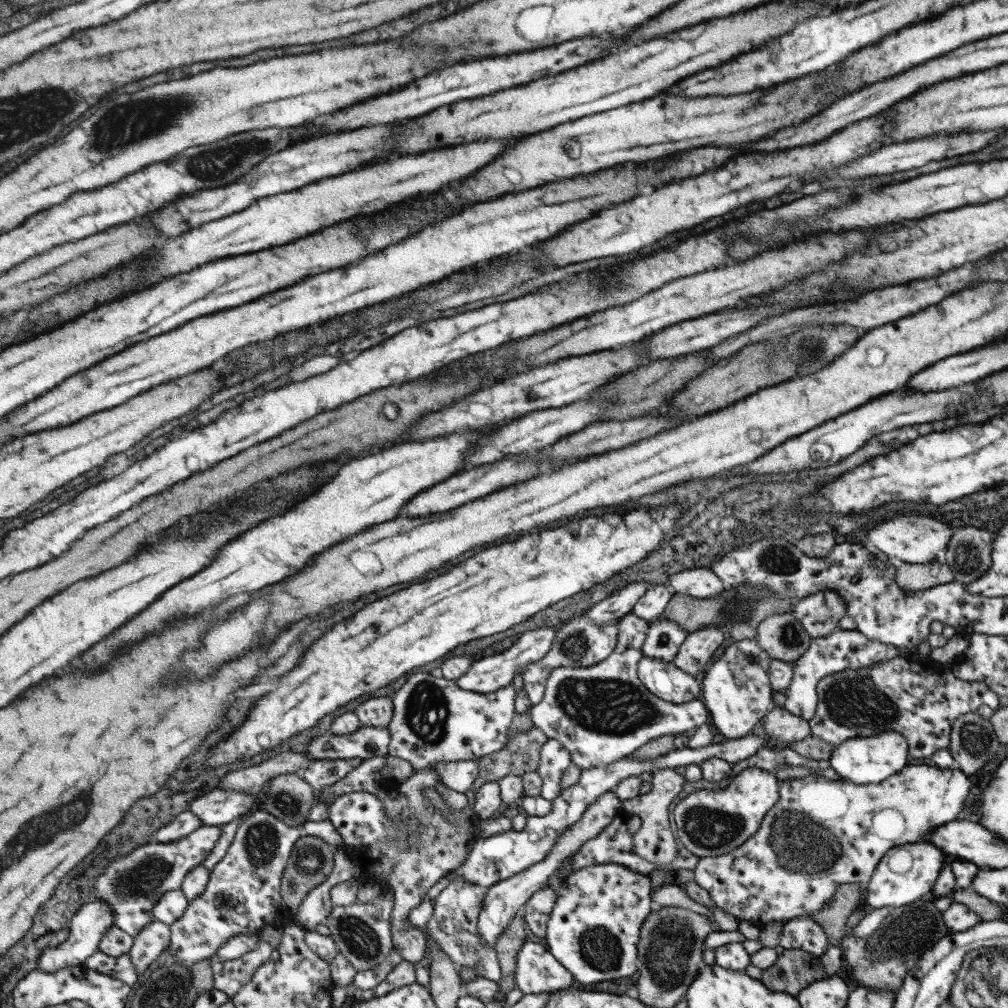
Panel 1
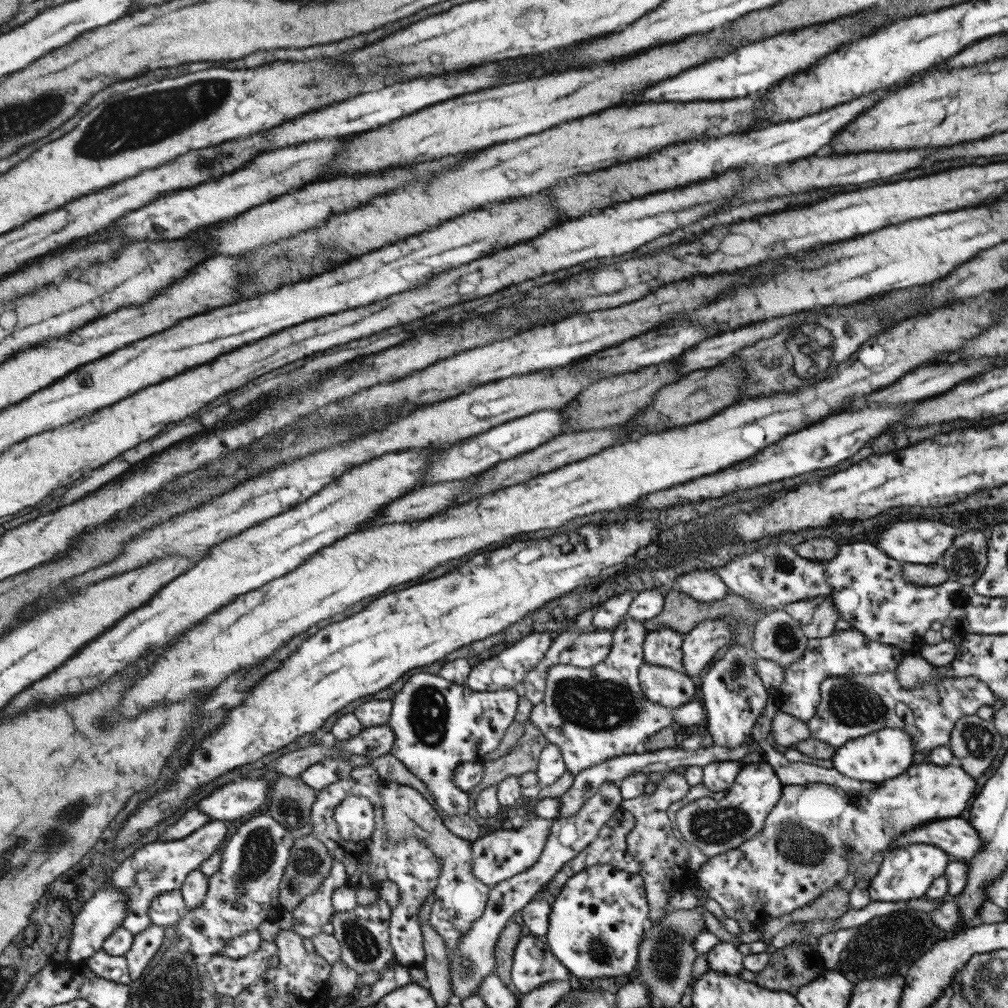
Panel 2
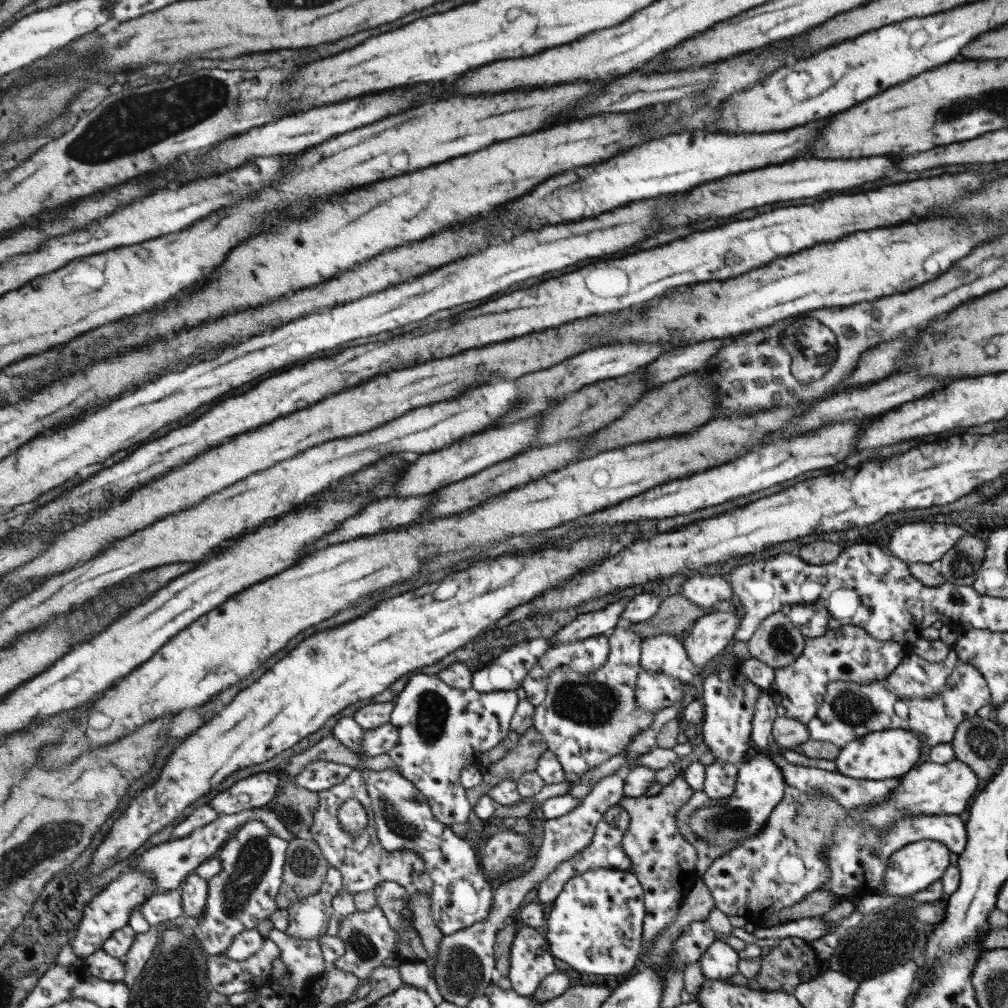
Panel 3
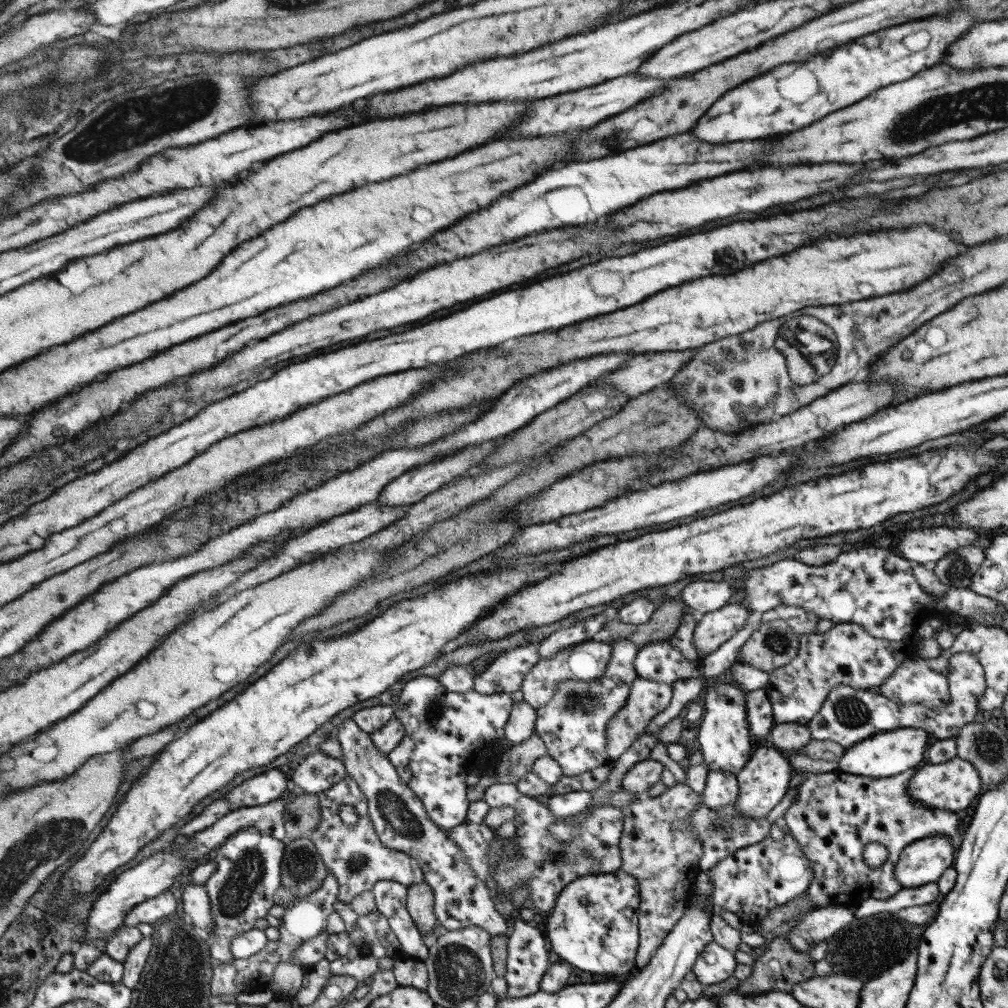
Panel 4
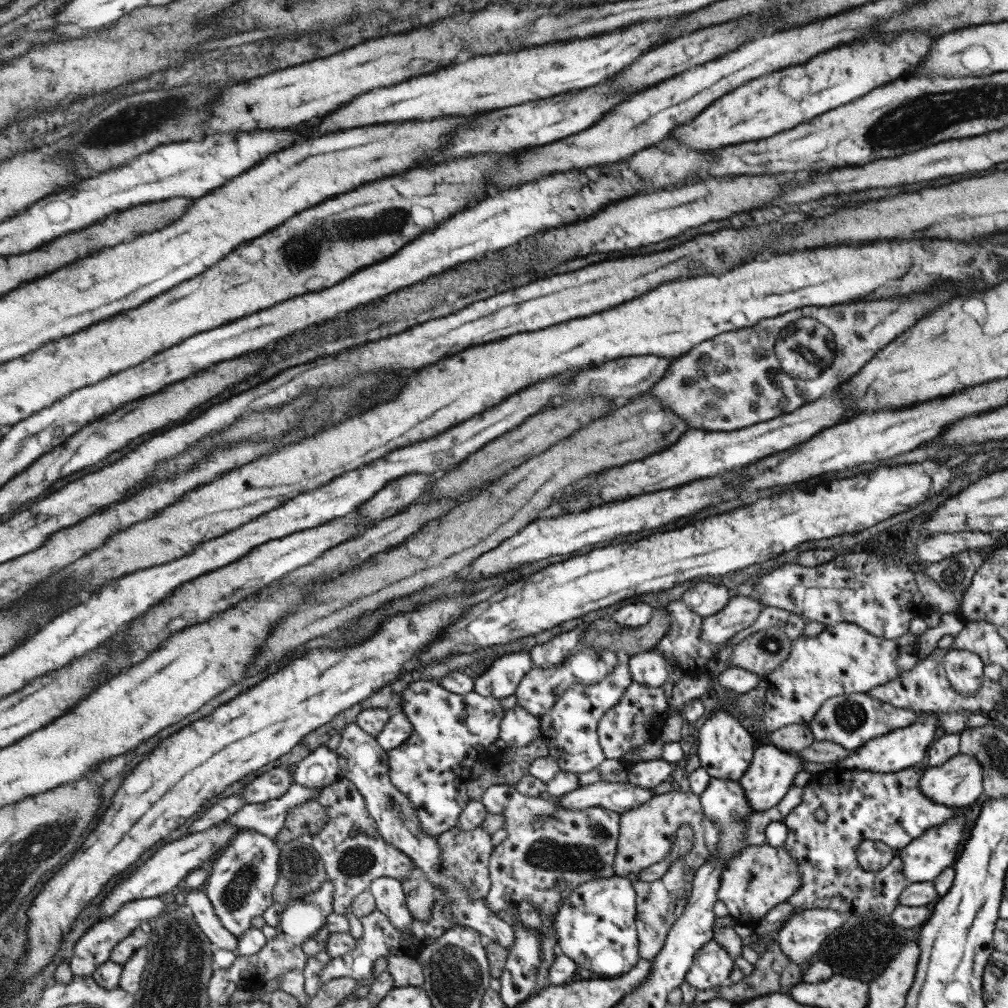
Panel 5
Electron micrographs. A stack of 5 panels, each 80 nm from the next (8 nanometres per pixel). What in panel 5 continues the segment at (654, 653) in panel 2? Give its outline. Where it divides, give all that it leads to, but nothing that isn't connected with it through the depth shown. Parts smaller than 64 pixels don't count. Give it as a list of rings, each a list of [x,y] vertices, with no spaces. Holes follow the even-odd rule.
[[[654,647],[635,654],[627,658],[628,671],[630,672],[632,682],[645,684],[648,687],[660,687],[666,681],[669,673],[674,673],[674,666],[658,652],[654,651]]]

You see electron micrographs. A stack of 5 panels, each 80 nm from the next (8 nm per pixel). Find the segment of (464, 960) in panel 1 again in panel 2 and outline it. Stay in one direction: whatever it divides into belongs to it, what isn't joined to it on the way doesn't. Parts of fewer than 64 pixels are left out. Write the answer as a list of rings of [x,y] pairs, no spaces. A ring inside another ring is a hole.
[[[380,780],[379,795],[383,799],[384,821],[388,840],[392,844],[401,844],[408,836],[414,840],[426,842],[432,856],[439,861],[441,872],[437,876],[434,898],[430,904],[428,916],[433,930],[444,940],[447,950],[456,950],[456,944],[471,928],[472,922],[481,916],[485,908],[491,886],[473,878],[471,874],[470,842],[453,835],[443,825],[439,815],[431,808],[429,802],[412,787],[403,786],[396,781]]]

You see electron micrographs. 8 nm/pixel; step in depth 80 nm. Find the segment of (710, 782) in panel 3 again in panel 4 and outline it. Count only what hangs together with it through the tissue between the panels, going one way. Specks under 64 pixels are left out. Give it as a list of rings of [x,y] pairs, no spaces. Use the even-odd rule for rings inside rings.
[[[708,771],[704,790],[700,795],[703,805],[714,811],[716,808],[735,805],[738,788],[736,777],[727,771]]]

